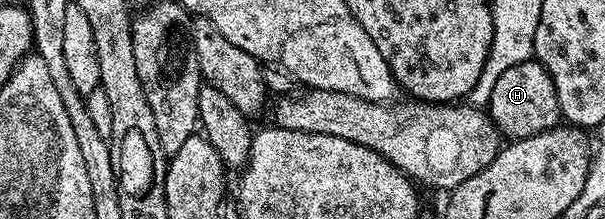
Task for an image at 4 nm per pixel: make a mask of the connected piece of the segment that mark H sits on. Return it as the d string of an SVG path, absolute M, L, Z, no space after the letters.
M535 59L519 63L499 75L495 91L491 91L487 112L498 132L515 141L539 135L545 129L554 128L562 120L555 83L549 72Z

